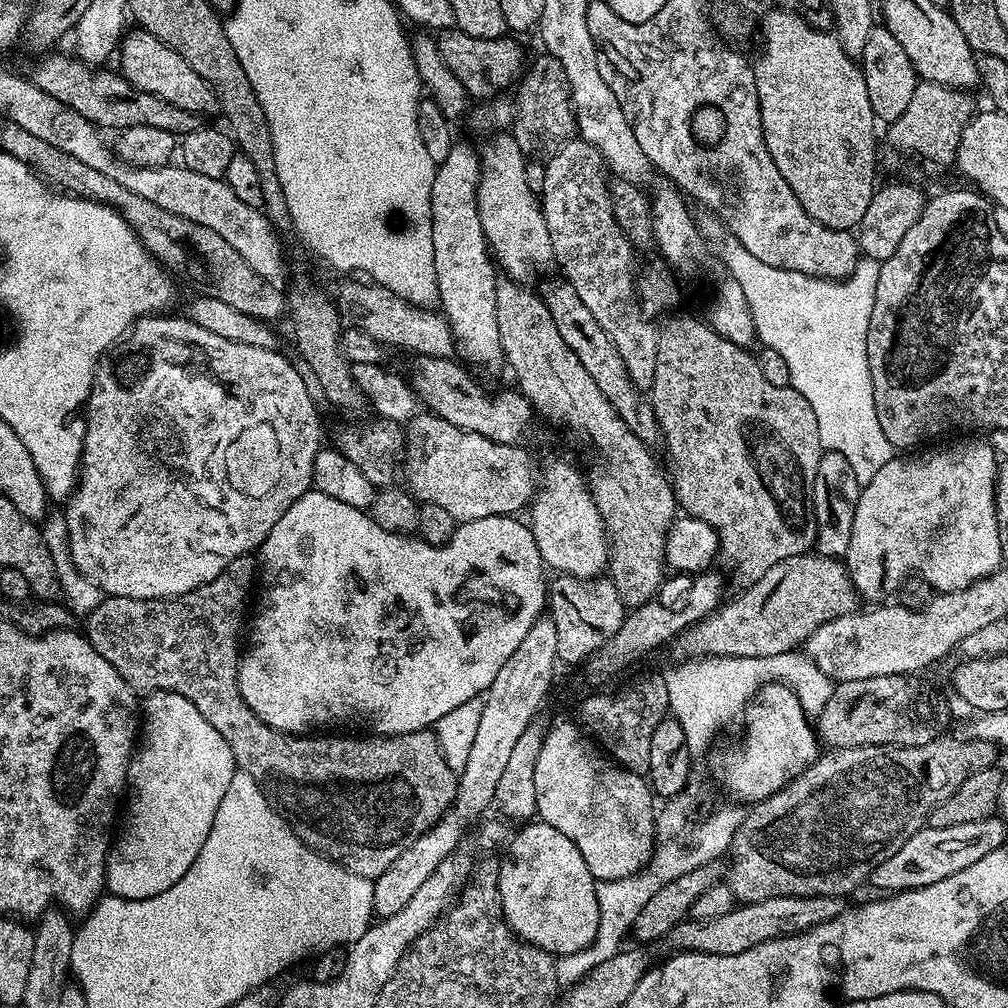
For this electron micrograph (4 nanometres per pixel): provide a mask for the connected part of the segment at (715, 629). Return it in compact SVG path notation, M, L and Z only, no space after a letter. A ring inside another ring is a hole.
M805 554L775 564L737 600L705 617L699 627L713 657L782 655L799 649L803 640L811 641L820 628L831 625L838 617L851 617L856 600L853 577L839 559Z

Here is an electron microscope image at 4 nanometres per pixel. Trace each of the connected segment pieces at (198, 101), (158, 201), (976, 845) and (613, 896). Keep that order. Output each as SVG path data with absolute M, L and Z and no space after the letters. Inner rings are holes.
M137 30L128 37L123 37L124 45L120 48L120 67L124 79L133 87L140 88L144 92L158 95L164 100L171 101L178 107L204 114L213 107L217 107L218 101L215 92L186 62L186 58L179 56L177 52L166 42L162 42L150 32Z
M177 166L171 172L171 167L163 168L133 168L129 167L124 172L125 176L119 177L122 186L126 186L131 193L140 194L149 202L154 202L156 206L164 208L165 211L172 212L178 217L183 217L189 222L197 226L199 229L208 231L224 230L224 212L220 210L230 210L230 204L234 210L236 208L236 200L234 190L230 190L230 186L223 180L215 180L214 178L206 178L206 174L194 174L194 170L183 166Z
M989 818L978 822L962 822L958 826L926 826L918 830L918 834L914 834L910 842L906 842L906 846L894 854L894 858L888 858L872 872L871 887L881 888L879 891L884 894L895 894L942 882L942 878L950 878L958 874L958 870L974 866L974 862L986 858L986 854L1001 848L1006 843L1003 823L1003 819Z
M632 874L617 877L615 880L597 881L595 890L598 906L596 933L584 949L569 953L567 956L559 956L555 971L560 974L561 972L576 972L575 974L578 974L595 968L613 957L621 949L620 940L631 931L634 920L641 913L642 907L648 904L656 890L654 886L643 884L640 878Z

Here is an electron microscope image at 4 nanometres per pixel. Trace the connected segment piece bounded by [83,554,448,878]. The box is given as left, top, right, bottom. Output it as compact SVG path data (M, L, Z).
M245 554L237 557L236 560L231 560L227 568L219 572L213 580L189 592L183 592L180 596L143 600L142 598L130 598L129 596L105 595L100 604L94 606L92 612L89 612L83 621L83 624L85 623L83 631L86 633L88 641L94 646L94 650L98 650L98 654L102 654L102 658L106 658L106 662L110 662L110 666L114 666L114 670L118 670L118 674L122 674L124 681L137 693L151 694L163 690L165 692L177 692L186 698L190 698L190 702L194 702L194 706L198 706L202 718L206 718L206 722L210 722L210 726L214 726L214 730L218 730L218 734L222 734L222 738L226 738L226 746L230 746L230 750L234 754L237 769L250 774L250 778L254 778L254 782L258 782L261 788L267 790L266 795L269 804L288 821L300 842L320 853L324 858L340 865L352 876L377 878L382 874L380 868L387 871L403 851L416 840L419 840L424 833L431 830L444 816L440 811L440 804L444 804L444 800L440 800L440 780L448 780L448 772L444 772L444 776L436 776L436 764L447 764L448 762L444 757L444 749L441 747L440 738L432 730L406 732L400 735L379 734L380 736L312 736L316 734L304 734L299 738L286 738L290 740L284 740L279 744L276 741L277 730L266 723L245 702L237 676L242 657L240 627L244 624L244 611L248 608L248 595L252 592L252 583L255 585L257 580L257 561L251 555Z

